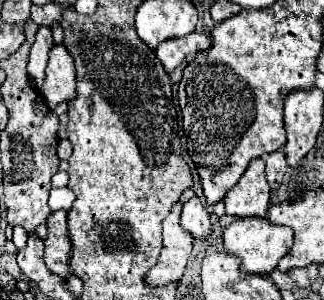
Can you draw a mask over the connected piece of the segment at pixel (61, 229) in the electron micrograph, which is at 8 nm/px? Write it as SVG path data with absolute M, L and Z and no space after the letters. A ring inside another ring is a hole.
M60 210L53 212L47 218L47 238L45 238L45 266L59 274L61 278L67 278L67 256L69 256L69 230L67 230L67 212Z

